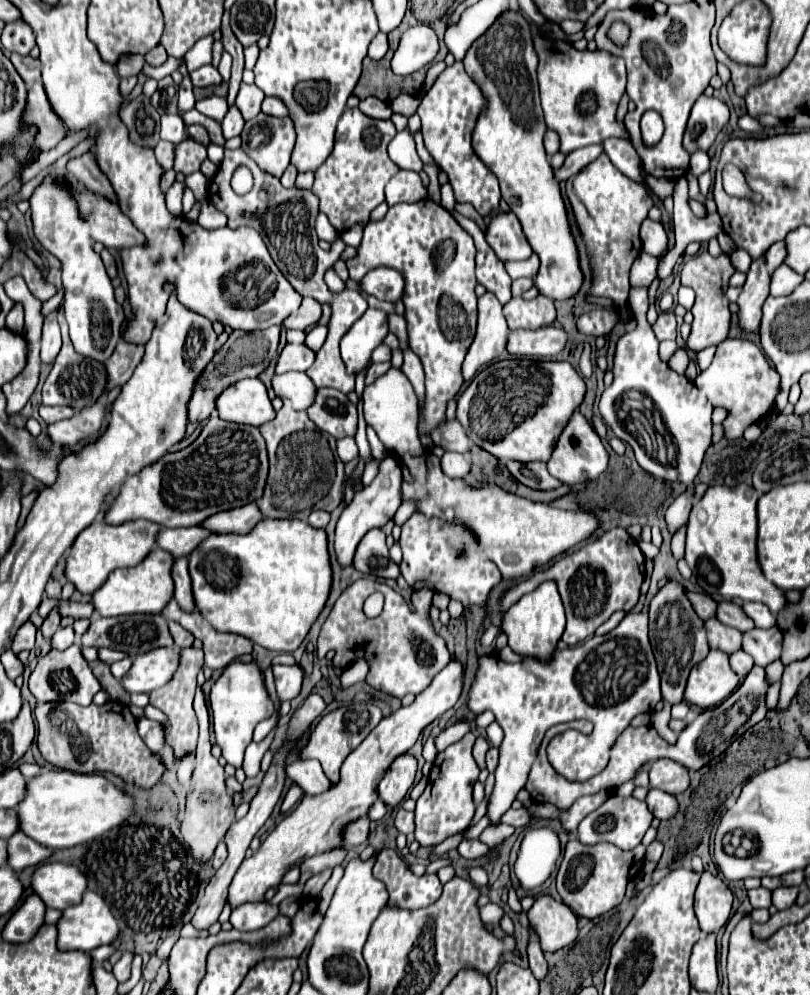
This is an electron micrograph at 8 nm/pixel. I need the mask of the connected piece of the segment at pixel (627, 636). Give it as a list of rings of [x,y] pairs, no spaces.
[[[628,612],[626,618],[606,636],[592,636],[590,640],[572,646],[568,650],[556,650],[550,664],[542,664],[534,658],[524,658],[516,664],[506,664],[494,656],[482,656],[480,658],[480,670],[478,676],[470,688],[468,708],[475,715],[484,710],[492,710],[496,716],[496,722],[504,730],[504,742],[500,746],[500,764],[496,768],[496,786],[490,796],[488,806],[488,818],[492,824],[500,822],[500,816],[510,808],[520,788],[524,788],[530,766],[534,762],[534,756],[538,752],[538,746],[542,742],[542,734],[546,734],[548,728],[568,722],[568,720],[590,720],[594,724],[594,730],[586,738],[554,738],[550,744],[550,764],[568,780],[588,780],[594,774],[602,772],[608,764],[608,750],[614,744],[614,740],[622,734],[622,730],[632,722],[634,716],[642,712],[654,712],[654,706],[662,700],[660,692],[660,676],[656,668],[656,660],[648,642],[648,614],[644,612]]]

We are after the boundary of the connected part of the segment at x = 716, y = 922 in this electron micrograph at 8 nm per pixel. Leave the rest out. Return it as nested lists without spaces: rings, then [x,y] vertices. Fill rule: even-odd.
[[[702,872],[700,884],[694,896],[694,912],[704,934],[718,932],[730,918],[732,910],[732,892],[720,876]]]

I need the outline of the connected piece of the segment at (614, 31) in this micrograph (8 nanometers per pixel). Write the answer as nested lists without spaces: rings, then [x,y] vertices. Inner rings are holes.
[[[616,22],[616,24],[610,28],[608,36],[610,36],[618,46],[622,46],[622,44],[628,40],[628,26],[622,24],[622,22]]]

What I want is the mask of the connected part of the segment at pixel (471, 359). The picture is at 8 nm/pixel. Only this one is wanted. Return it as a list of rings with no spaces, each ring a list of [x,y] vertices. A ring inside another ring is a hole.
[[[486,292],[482,298],[478,298],[478,330],[462,364],[464,386],[484,364],[500,358],[506,352],[508,332],[510,330],[502,314],[502,304],[492,292]]]

